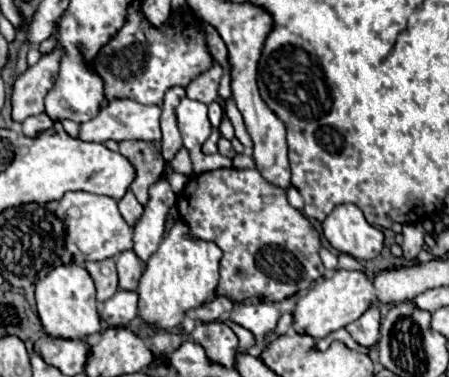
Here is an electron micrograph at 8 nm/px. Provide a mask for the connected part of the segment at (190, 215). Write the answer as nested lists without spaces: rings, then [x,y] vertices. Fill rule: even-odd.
[[[219,168],[189,178],[185,190],[177,196],[177,208],[181,220],[189,224],[193,236],[213,240],[223,250],[221,282],[217,286],[217,294],[241,298],[241,302],[245,302],[245,298],[249,298],[249,302],[255,302],[259,298],[267,298],[269,302],[281,302],[289,296],[295,296],[297,292],[305,292],[315,280],[325,274],[325,268],[319,258],[319,230],[309,218],[305,218],[287,202],[283,190],[277,190],[277,186],[265,182],[265,178],[255,168]]]

